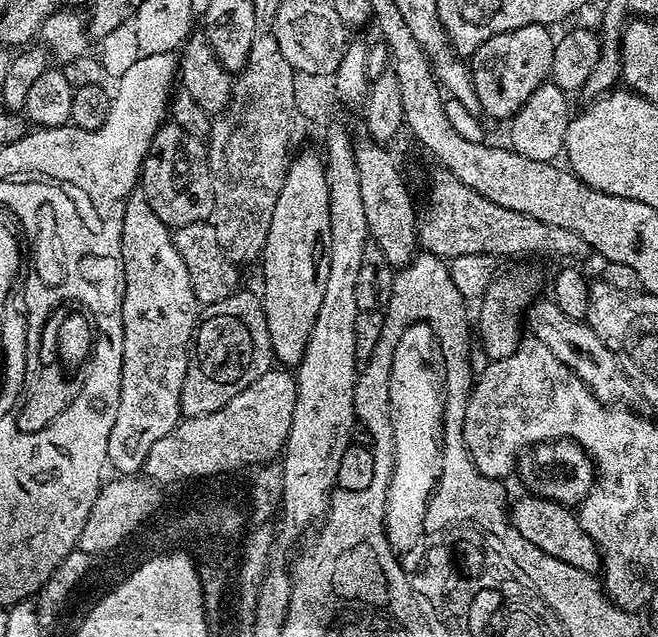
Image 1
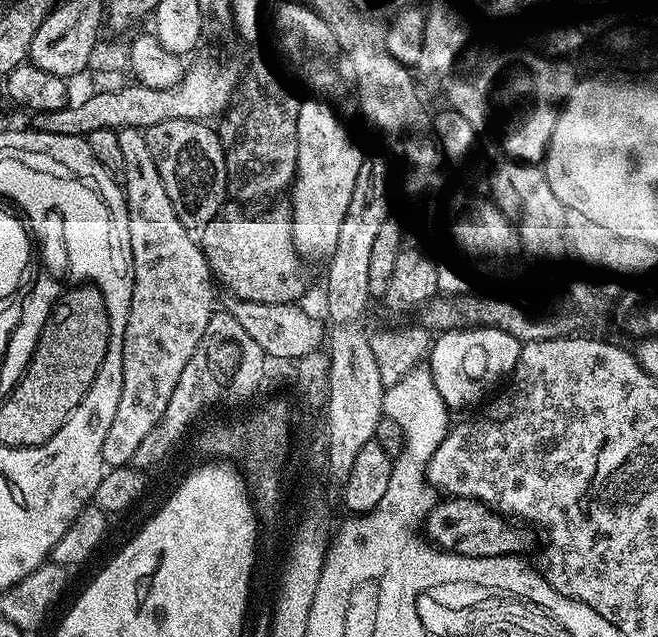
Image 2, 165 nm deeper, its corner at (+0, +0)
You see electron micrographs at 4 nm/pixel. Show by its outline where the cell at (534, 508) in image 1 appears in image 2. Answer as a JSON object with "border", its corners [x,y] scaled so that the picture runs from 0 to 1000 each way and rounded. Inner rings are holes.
{"border":[[[675,782],[658,790],[647,812],[649,846],[664,862],[678,867],[708,871],[714,876],[734,873],[777,873],[796,870],[802,860],[804,830],[790,826],[781,829],[767,812],[749,804],[740,793],[725,785],[704,782]]]}

